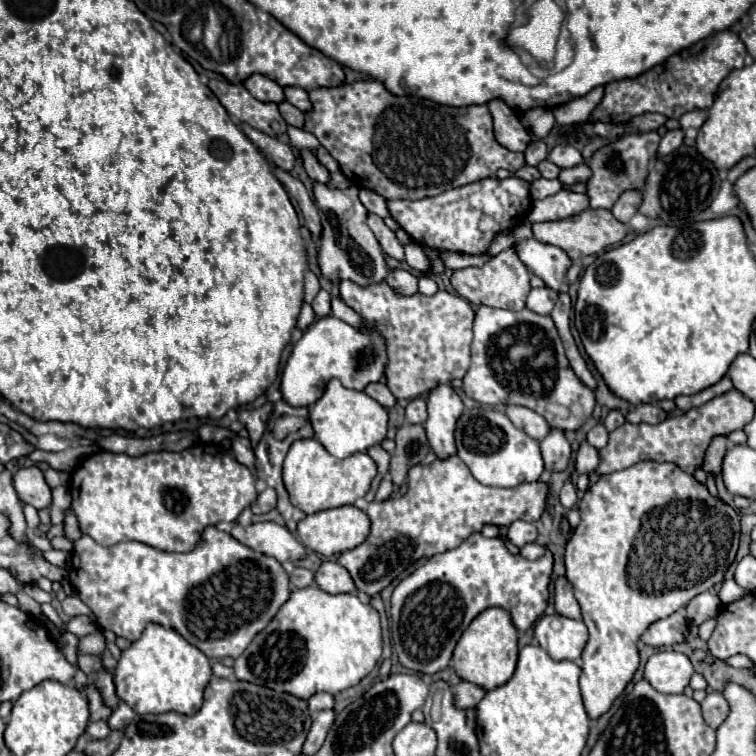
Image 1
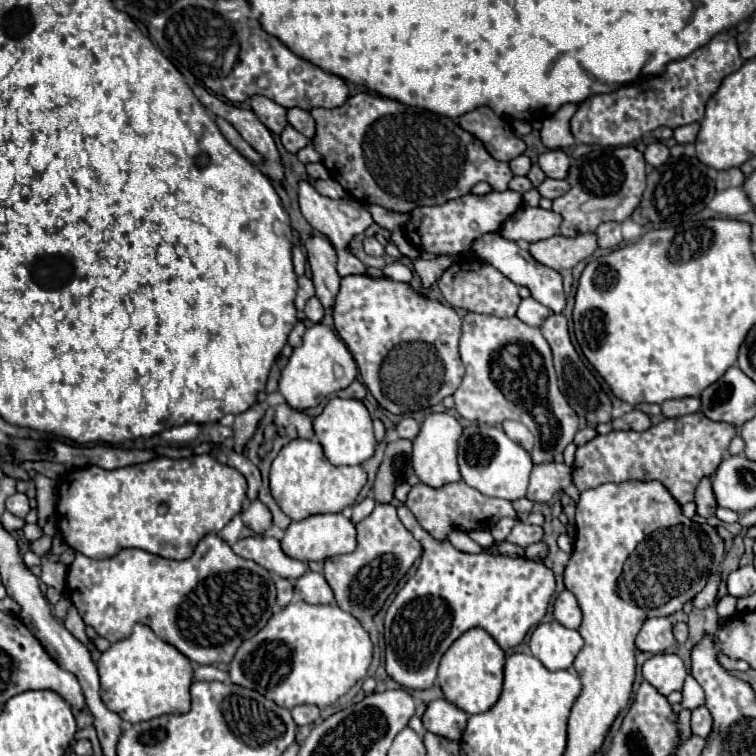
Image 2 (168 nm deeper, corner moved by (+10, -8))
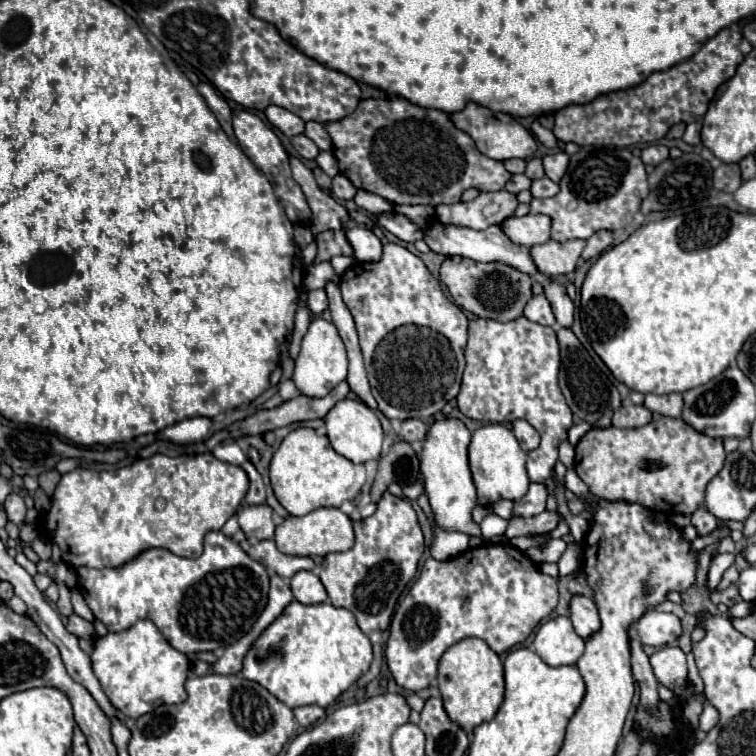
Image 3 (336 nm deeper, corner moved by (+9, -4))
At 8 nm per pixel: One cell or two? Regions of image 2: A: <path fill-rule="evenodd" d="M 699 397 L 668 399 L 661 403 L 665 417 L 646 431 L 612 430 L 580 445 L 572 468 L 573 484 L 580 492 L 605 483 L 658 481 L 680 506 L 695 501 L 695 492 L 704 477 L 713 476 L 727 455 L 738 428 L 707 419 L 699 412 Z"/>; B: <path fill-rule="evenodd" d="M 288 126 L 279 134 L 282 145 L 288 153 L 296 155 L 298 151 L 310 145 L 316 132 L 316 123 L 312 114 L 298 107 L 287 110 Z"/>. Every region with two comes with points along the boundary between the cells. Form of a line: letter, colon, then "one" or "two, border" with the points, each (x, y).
A: two, border (698, 412), (681, 416), (665, 418)
B: two, border (288, 124), (298, 130), (309, 143)

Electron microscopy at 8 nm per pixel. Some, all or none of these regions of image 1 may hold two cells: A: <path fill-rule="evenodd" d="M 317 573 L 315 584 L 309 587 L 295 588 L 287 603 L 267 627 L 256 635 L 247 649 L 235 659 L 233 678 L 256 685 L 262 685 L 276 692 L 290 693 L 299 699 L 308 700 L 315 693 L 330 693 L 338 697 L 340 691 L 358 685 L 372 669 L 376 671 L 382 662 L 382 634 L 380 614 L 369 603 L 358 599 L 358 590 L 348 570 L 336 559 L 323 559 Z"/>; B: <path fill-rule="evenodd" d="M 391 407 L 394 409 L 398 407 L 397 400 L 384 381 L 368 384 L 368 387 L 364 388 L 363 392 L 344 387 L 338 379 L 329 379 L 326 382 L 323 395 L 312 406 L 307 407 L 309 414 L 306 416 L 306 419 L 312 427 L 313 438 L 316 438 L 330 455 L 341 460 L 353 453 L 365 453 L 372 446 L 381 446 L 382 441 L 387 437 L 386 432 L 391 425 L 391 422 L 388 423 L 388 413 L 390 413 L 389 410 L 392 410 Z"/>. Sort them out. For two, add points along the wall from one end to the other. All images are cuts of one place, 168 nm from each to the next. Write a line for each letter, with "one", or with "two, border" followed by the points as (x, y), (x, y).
A: two, border (315, 584), (330, 593), (357, 593)
B: two, border (364, 392), (376, 400), (388, 410)

